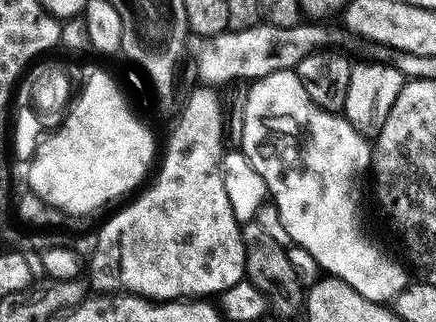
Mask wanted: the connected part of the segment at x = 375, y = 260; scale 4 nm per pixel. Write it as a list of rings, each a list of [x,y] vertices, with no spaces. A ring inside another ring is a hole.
[[[285,69],[267,77],[260,77],[249,86],[246,105],[241,106],[243,113],[243,133],[240,138],[240,152],[256,167],[260,179],[264,179],[269,200],[278,208],[279,221],[287,232],[288,238],[297,248],[308,251],[316,259],[323,274],[338,277],[348,287],[360,291],[364,299],[379,303],[393,302],[401,289],[406,288],[406,273],[394,261],[389,261],[362,230],[358,218],[358,200],[362,189],[358,186],[358,173],[371,168],[372,145],[361,137],[346,121],[345,116],[319,109],[317,103],[304,91],[297,72]]]

